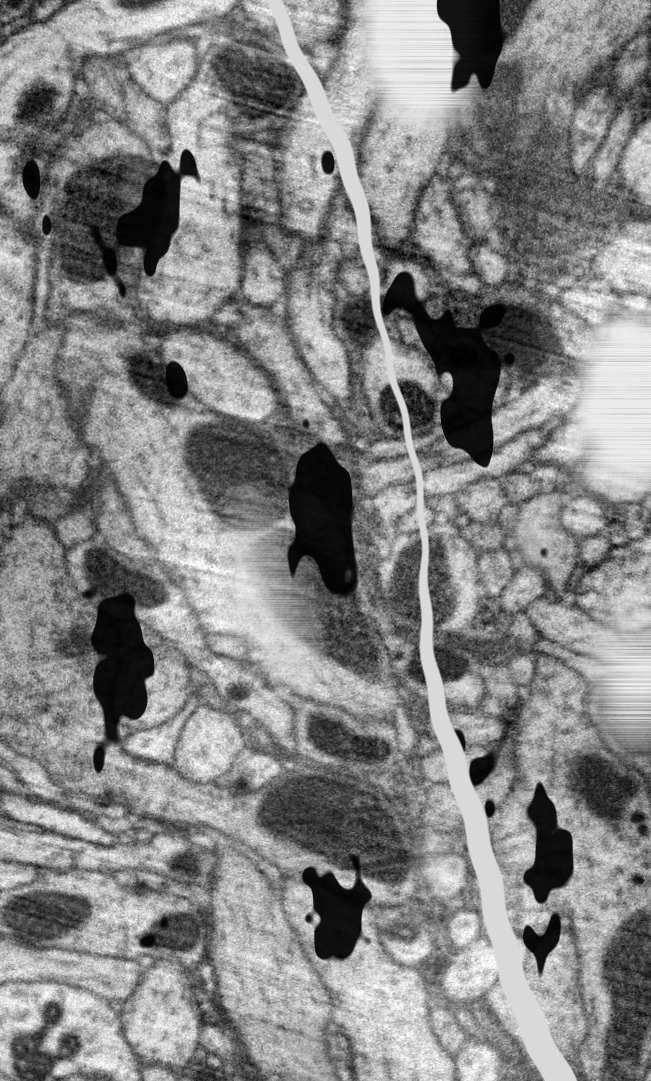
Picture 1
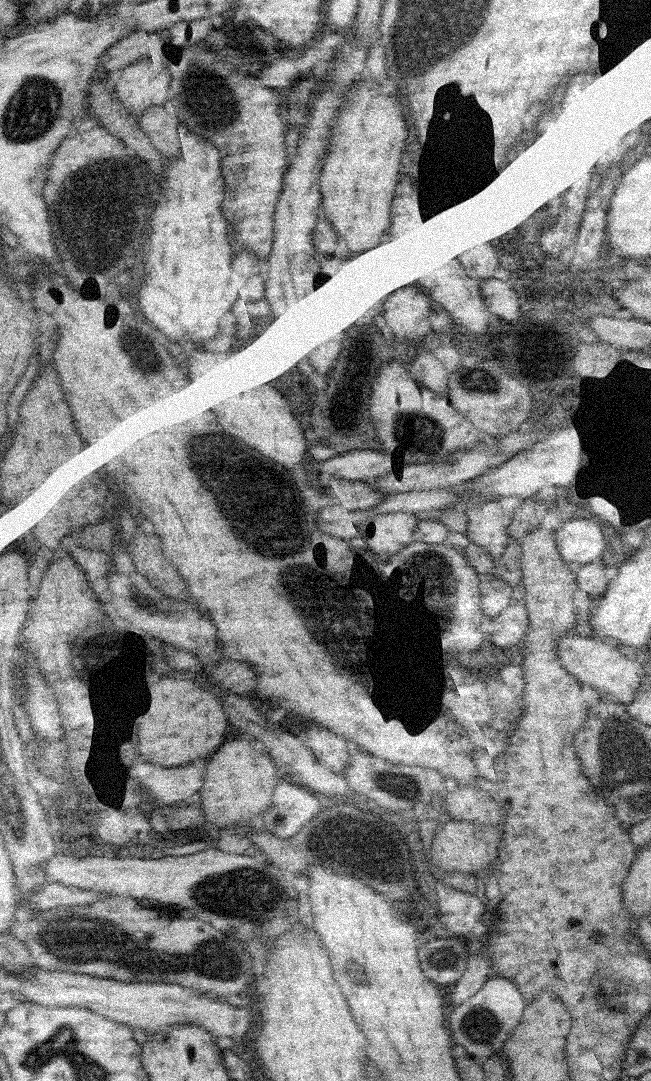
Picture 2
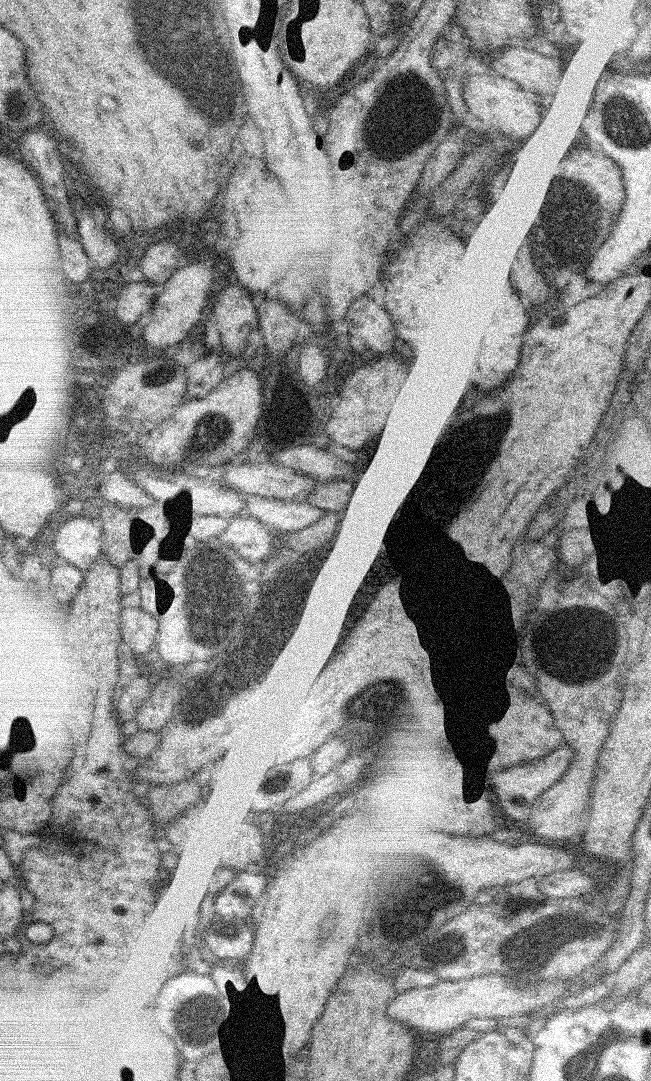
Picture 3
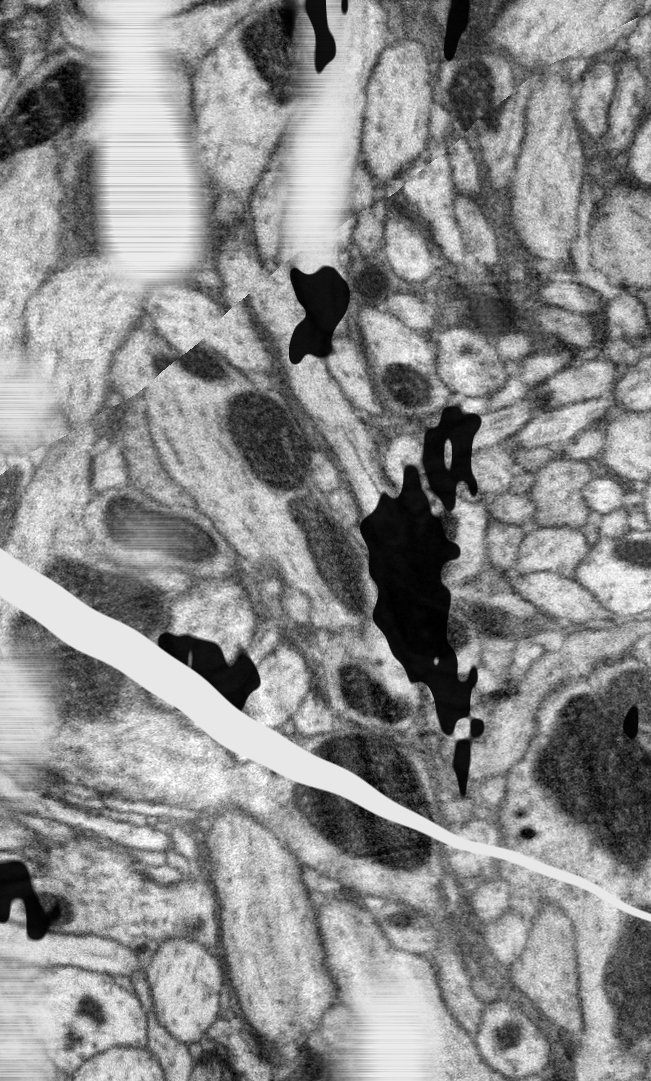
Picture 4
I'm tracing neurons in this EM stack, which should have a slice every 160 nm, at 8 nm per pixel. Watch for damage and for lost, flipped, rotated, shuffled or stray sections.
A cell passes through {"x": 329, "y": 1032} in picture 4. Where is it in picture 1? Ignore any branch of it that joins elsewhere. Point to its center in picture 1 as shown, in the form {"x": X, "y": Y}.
{"x": 338, "y": 1046}

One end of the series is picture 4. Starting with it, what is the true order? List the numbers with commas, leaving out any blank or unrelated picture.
4, 1, 2, 3

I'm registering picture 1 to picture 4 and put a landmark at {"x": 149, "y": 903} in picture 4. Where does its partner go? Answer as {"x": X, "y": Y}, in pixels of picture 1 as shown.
{"x": 129, "y": 907}

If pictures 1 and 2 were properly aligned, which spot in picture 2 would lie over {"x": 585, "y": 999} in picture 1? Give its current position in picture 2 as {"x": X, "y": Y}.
{"x": 572, "y": 1036}

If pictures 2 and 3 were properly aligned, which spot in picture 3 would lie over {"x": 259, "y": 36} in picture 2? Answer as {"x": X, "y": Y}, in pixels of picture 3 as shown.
{"x": 347, "y": 58}

